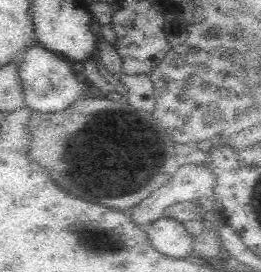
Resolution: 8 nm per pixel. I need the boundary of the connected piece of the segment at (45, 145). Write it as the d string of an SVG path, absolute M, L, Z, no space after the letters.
M107 97L90 98L90 100L86 98L86 100L76 100L72 106L56 114L33 112L29 131L33 134L28 149L30 159L46 166L46 172L54 178L54 182L62 190L70 186L70 190L66 192L82 200L129 211L131 207L164 186L171 176L172 140L151 112L137 112L126 100L111 102Z

